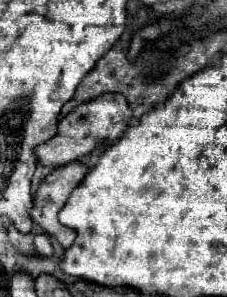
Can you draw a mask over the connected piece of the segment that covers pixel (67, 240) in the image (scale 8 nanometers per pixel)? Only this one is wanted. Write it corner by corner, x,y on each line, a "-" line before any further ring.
78,161
68,163
64,167
54,169
36,191
36,199
30,215
48,235
54,235
64,249
68,249
74,243
76,231
70,227
66,229
58,221
56,213
68,201
72,189
86,177
86,173
88,173
88,167
84,163
78,163

